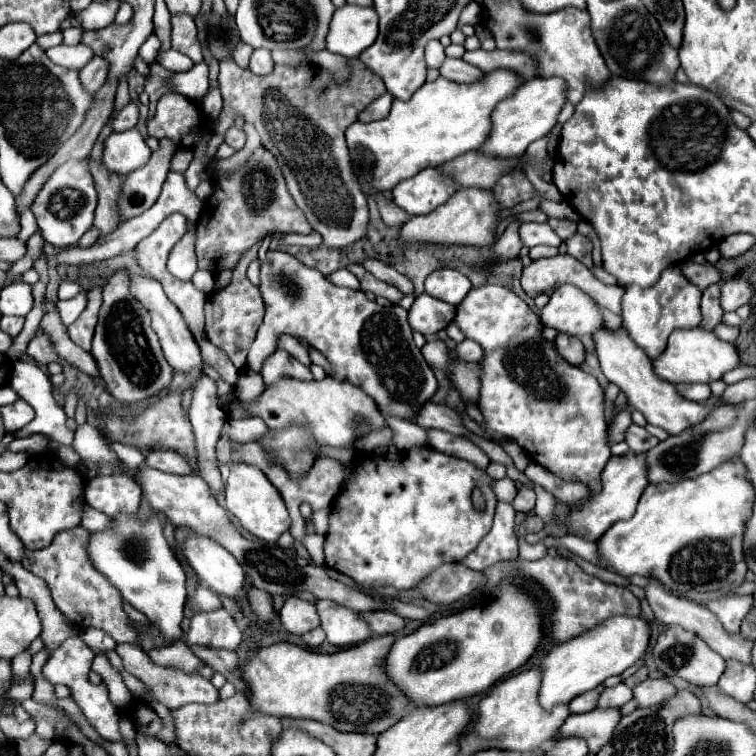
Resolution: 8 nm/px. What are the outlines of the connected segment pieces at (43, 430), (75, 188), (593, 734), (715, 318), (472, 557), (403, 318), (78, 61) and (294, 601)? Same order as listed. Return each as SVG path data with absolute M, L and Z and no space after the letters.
M15 361L13 363L13 373L11 373L11 381L9 385L15 389L15 393L25 399L33 409L35 409L35 419L25 425L23 429L19 429L17 433L13 433L15 437L23 437L23 435L33 435L33 433L41 433L41 435L47 435L49 439L55 439L55 441L61 441L61 443L67 443L71 445L73 443L73 435L75 431L67 427L67 415L63 413L61 407L57 407L57 403L53 401L53 395L51 395L51 381L49 377L45 375L45 371L33 363L33 361Z
M73 159L63 163L47 179L47 183L41 187L39 195L31 203L31 211L37 219L43 239L57 249L71 247L79 241L79 237L93 225L95 207L97 207L97 191L87 159L79 159L79 161Z
M593 709L589 713L581 715L569 715L565 723L559 727L559 731L547 741L549 745L555 745L561 741L561 737L581 737L589 743L589 751L597 753L607 739L611 739L615 725L619 723L621 715L619 709Z
M721 281L709 285L709 287L703 291L703 297L701 297L701 311L703 311L701 327L713 329L713 327L721 321L723 309L721 309L719 299L721 299Z
M497 503L495 521L491 531L481 539L481 543L459 563L475 571L487 569L487 561L509 561L519 557L519 545L515 535L515 509L511 503Z
M267 251L267 259L261 263L261 297L265 303L265 321L257 331L257 337L251 345L247 365L259 373L263 361L275 353L275 343L281 333L305 337L319 353L323 353L331 365L329 377L353 383L361 387L369 397L375 399L377 407L385 415L393 415L403 421L413 421L419 409L431 401L437 393L437 379L431 367L425 363L419 347L413 343L411 327L407 323L407 311L399 305L381 307L375 301L369 301L363 291L353 291L347 287L333 285L321 271L305 267L293 255L285 251Z
M57 45L47 49L47 57L67 69L81 69L83 63L87 63L87 59L91 59L93 51L87 45Z
M295 595L287 597L283 609L279 611L279 619L281 619L283 627L293 635L303 635L321 625L315 603L303 601Z

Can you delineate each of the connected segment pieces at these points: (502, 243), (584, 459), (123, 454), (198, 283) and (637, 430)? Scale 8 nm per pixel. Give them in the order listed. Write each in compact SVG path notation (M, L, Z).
M513 221L513 223L505 229L505 233L501 235L501 239L493 245L495 257L499 257L499 259L515 259L515 257L519 255L521 239L519 239L517 229L519 229L519 223L517 223L517 221Z
M483 285L483 287L473 287L467 297L461 301L461 307L457 309L457 315L455 315L455 323L463 329L463 333L467 335L467 339L473 339L477 341L479 345L483 345L485 349L485 357L481 361L483 365L483 375L481 375L481 397L479 397L479 409L485 417L485 433L489 435L489 439L493 441L501 441L501 439L511 439L511 441L517 441L527 453L533 453L529 455L535 463L555 471L555 475L563 475L563 479L579 479L581 483L587 483L589 489L597 489L599 487L599 473L603 471L605 463L609 461L611 457L611 451L607 447L607 421L603 417L603 391L597 383L597 379L589 373L585 373L583 369L567 363L557 351L555 351L555 345L547 339L541 337L541 321L537 319L537 315L529 309L529 305L517 297L513 291L509 291L507 287L501 287L501 285Z
M112 443L111 449L117 453L118 458L123 462L129 469L138 469L145 461L144 455L137 449L129 447L120 443Z
M199 269L193 275L193 283L195 283L195 287L201 287L203 291L211 291L213 289L213 275L209 271Z
M631 423L631 427L627 429L627 437L625 437L627 445L631 447L631 451L635 453L643 453L643 451L649 451L651 447L655 447L655 443L659 443L653 435L649 435L643 427Z

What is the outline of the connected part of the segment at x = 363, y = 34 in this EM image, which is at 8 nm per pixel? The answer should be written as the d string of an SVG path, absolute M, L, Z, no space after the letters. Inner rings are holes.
M345 3L333 13L327 33L327 51L347 59L359 57L375 43L377 33L377 15L373 7Z

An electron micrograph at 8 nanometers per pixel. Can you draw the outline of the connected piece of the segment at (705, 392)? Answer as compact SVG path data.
M679 383L679 385L677 385L677 391L679 391L683 397L687 397L687 399L691 399L691 401L699 401L699 403L707 401L707 397L711 395L707 383Z

